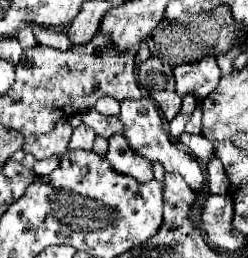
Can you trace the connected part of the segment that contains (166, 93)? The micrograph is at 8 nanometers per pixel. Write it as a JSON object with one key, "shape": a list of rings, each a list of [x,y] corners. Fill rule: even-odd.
{"shape":[[[151,56],[139,64],[139,82],[149,88],[151,98],[159,104],[163,116],[173,120],[181,108],[181,98],[173,92],[173,70],[159,58]]]}

